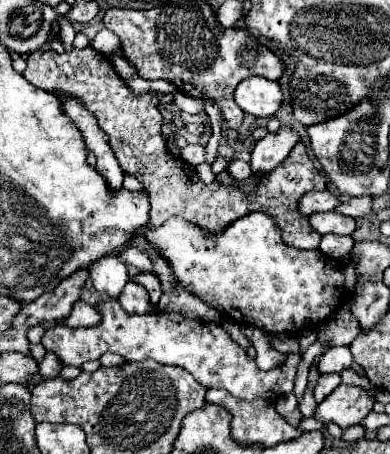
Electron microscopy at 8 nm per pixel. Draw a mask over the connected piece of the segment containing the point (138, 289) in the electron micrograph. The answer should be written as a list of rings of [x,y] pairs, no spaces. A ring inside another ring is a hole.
[[[130,280],[122,294],[118,296],[118,302],[122,304],[122,308],[130,314],[146,314],[150,312],[150,298],[148,298],[148,292],[144,286],[140,286],[138,282]]]

